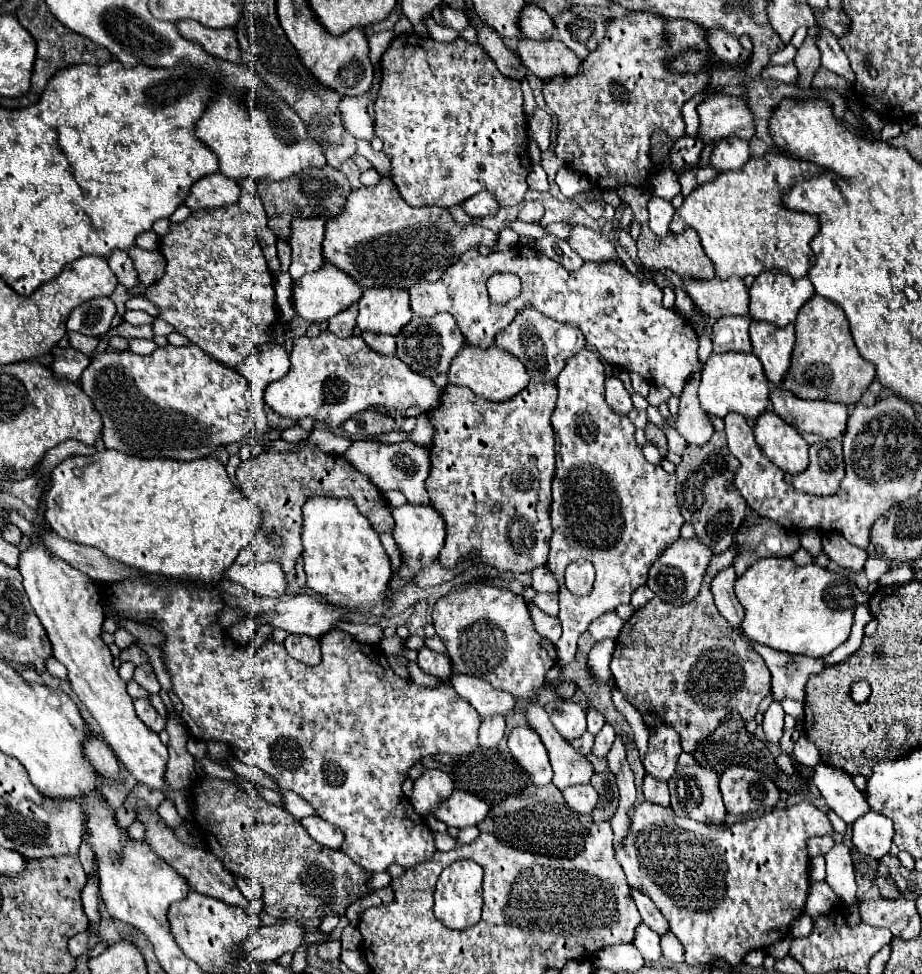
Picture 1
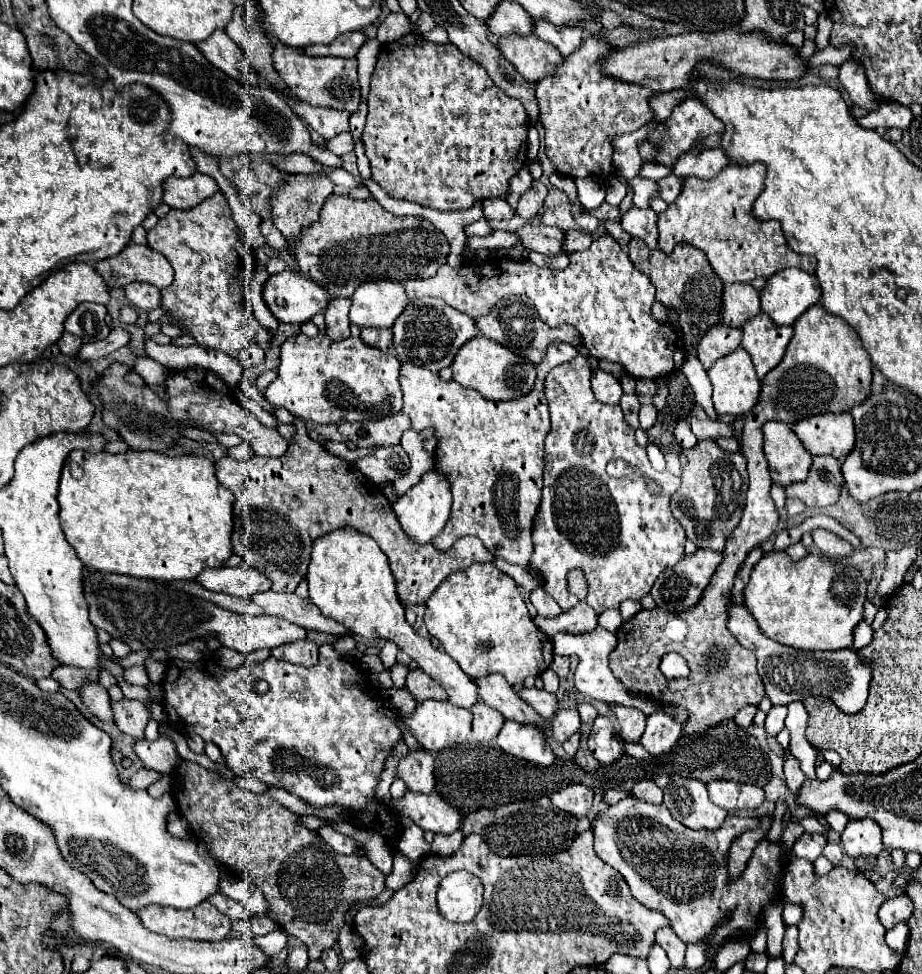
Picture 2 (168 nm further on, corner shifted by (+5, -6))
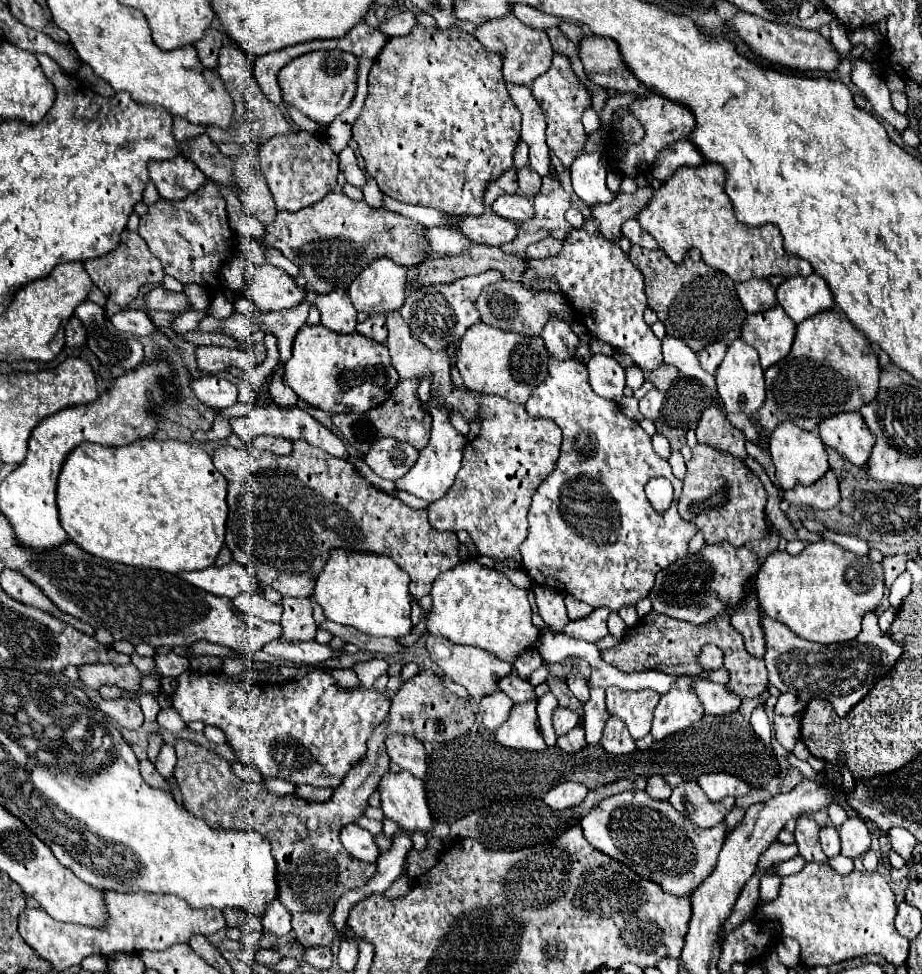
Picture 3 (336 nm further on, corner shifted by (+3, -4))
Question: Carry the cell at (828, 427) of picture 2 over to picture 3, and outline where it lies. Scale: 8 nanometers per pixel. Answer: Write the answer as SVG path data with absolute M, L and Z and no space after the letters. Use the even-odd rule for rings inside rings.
M841 412L829 416L815 428L815 434L825 446L833 448L855 466L863 466L871 454L871 432L867 424L863 424L859 412Z

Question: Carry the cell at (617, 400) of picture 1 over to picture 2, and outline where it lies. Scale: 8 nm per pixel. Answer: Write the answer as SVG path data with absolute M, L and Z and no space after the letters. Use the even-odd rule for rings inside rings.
M595 370L593 376L591 376L591 388L593 388L593 394L599 402L603 404L619 404L621 396L623 396L623 390L621 390L621 382L609 374L609 372L603 372L603 370Z

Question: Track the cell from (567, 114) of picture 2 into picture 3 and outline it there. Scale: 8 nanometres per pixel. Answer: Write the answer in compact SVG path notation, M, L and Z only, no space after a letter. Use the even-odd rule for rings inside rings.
M555 54L551 68L533 82L531 92L535 94L547 118L547 146L551 148L551 152L555 152L555 156L561 160L565 168L571 168L573 160L585 152L587 134L581 124L581 116L589 106L593 106L591 90L585 88L583 82L579 82L577 74L573 72L571 60L563 54Z

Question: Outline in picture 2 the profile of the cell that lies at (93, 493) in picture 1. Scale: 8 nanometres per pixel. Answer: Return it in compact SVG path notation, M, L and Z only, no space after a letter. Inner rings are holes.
M75 450L69 454L69 458L63 466L61 482L59 482L59 518L61 518L61 528L67 538L67 542L75 548L79 560L95 570L103 572L117 572L117 574L129 574L137 578L157 578L157 580L193 580L201 570L205 568L219 568L225 564L225 560L231 556L231 530L233 530L233 494L225 486L219 486L215 478L215 468L213 462L203 458L203 456L163 456L159 452L151 450L129 450L125 454L109 454L109 452L83 452Z

